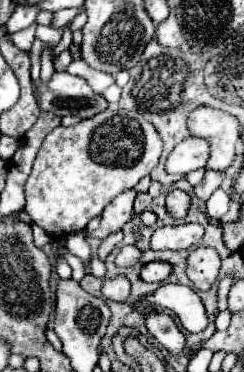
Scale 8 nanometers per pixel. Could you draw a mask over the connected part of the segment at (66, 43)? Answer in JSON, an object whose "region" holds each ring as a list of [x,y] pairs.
{"region":[[[71,22],[66,24],[64,27],[64,31],[62,34],[62,38],[60,42],[54,47],[54,53],[52,53],[52,59],[58,55],[58,53],[61,53],[62,51],[68,49],[72,43],[72,32],[70,29]]]}

